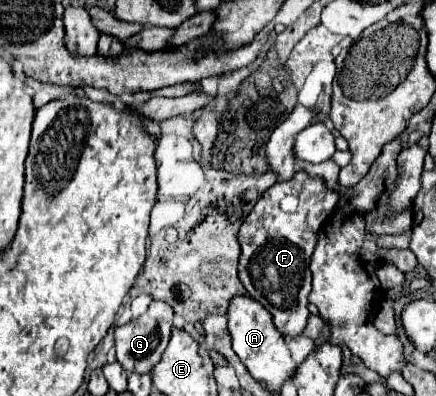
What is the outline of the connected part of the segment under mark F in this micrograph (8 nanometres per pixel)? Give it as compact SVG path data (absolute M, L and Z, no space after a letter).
M299 171L289 181L279 181L273 187L269 187L253 211L245 217L245 223L239 231L239 243L241 243L241 257L239 257L239 279L243 281L245 289L251 297L255 297L267 311L273 315L275 327L281 331L281 335L287 335L291 339L299 337L307 325L309 319L309 293L311 293L311 255L317 247L317 231L325 223L329 215L333 215L335 205L339 201L339 195L333 193L323 185L321 179L309 177L305 171Z

